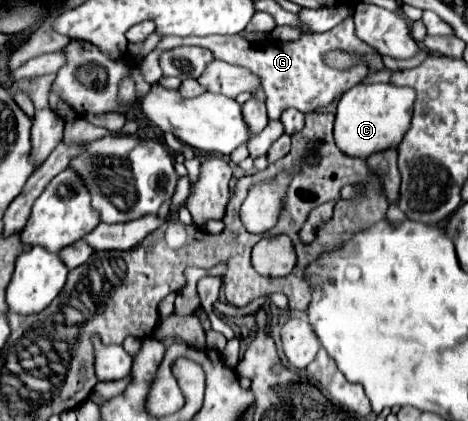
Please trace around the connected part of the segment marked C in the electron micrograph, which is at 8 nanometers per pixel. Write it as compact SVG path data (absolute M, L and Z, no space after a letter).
M357 84L337 102L335 144L351 158L369 158L377 152L397 148L411 126L415 92L393 84Z

